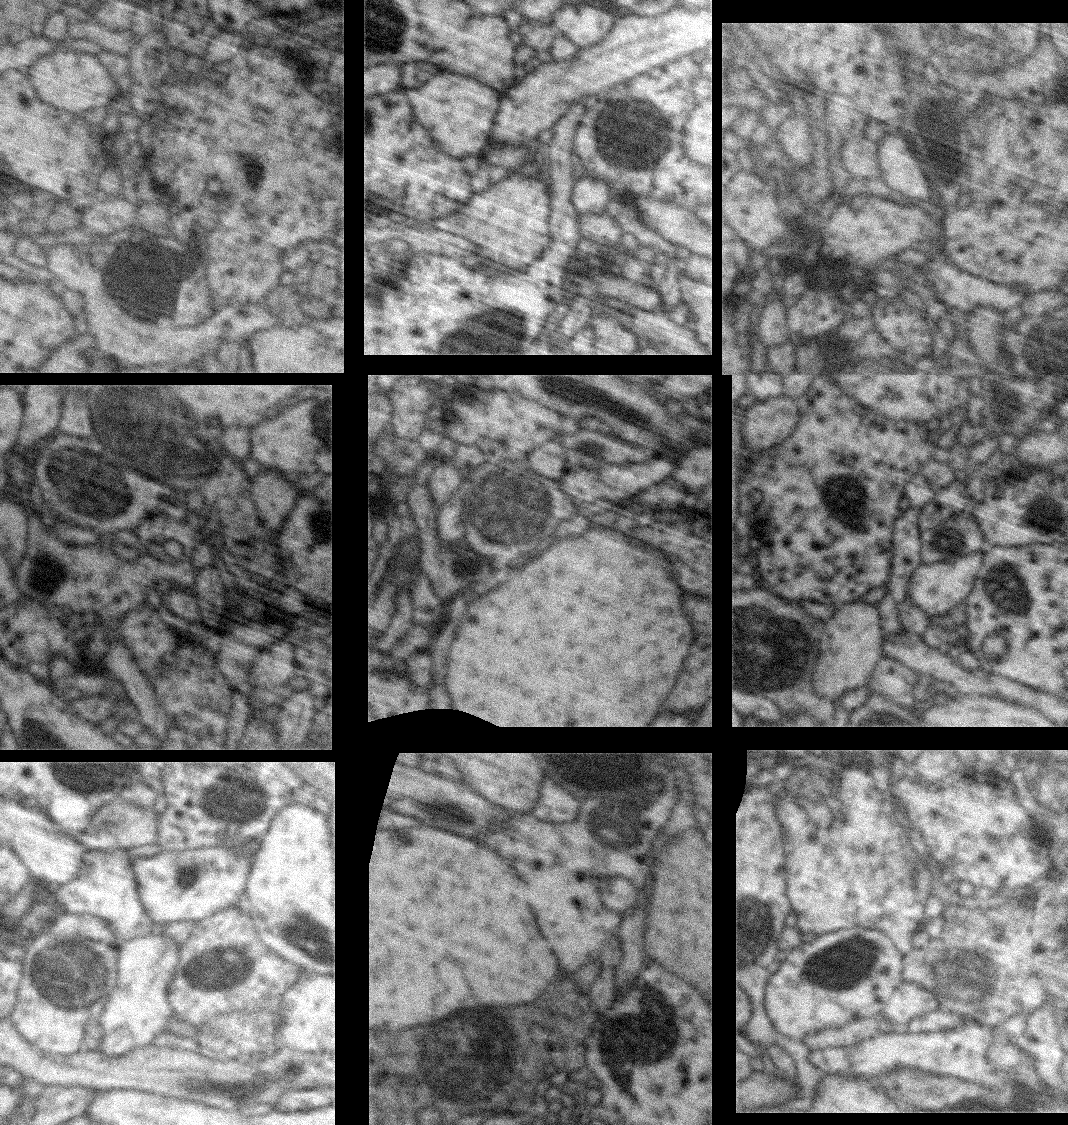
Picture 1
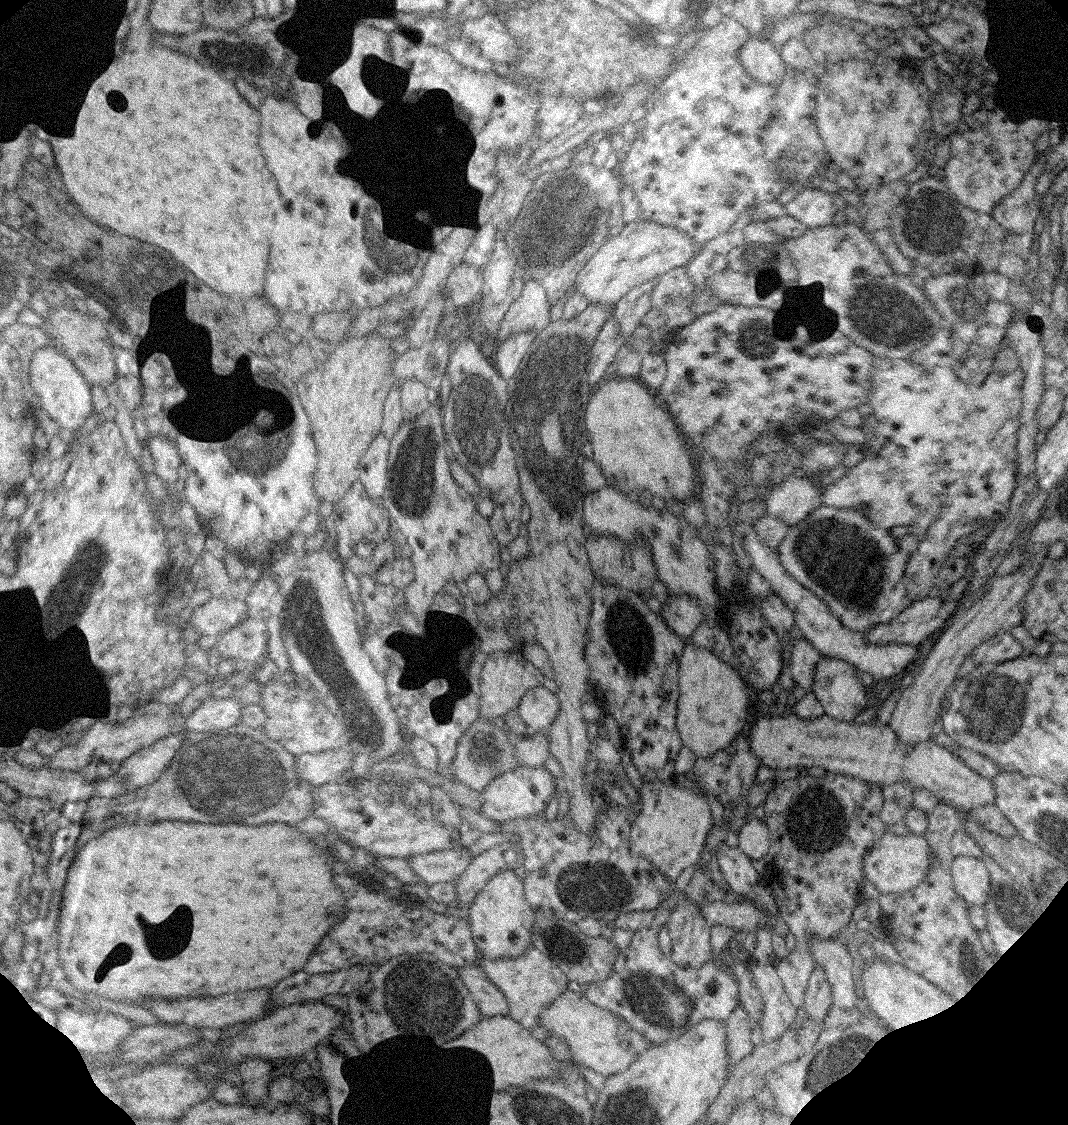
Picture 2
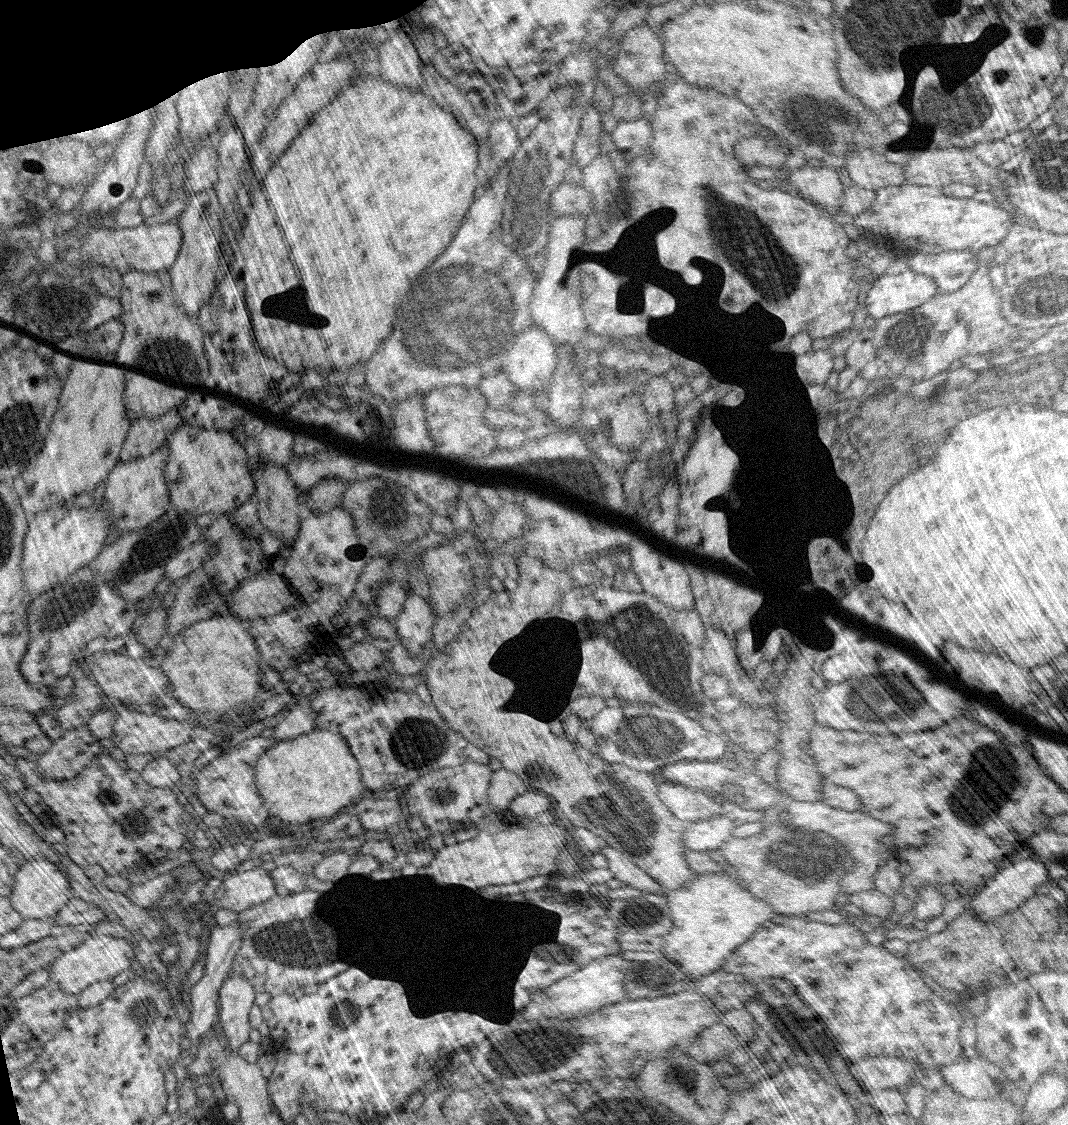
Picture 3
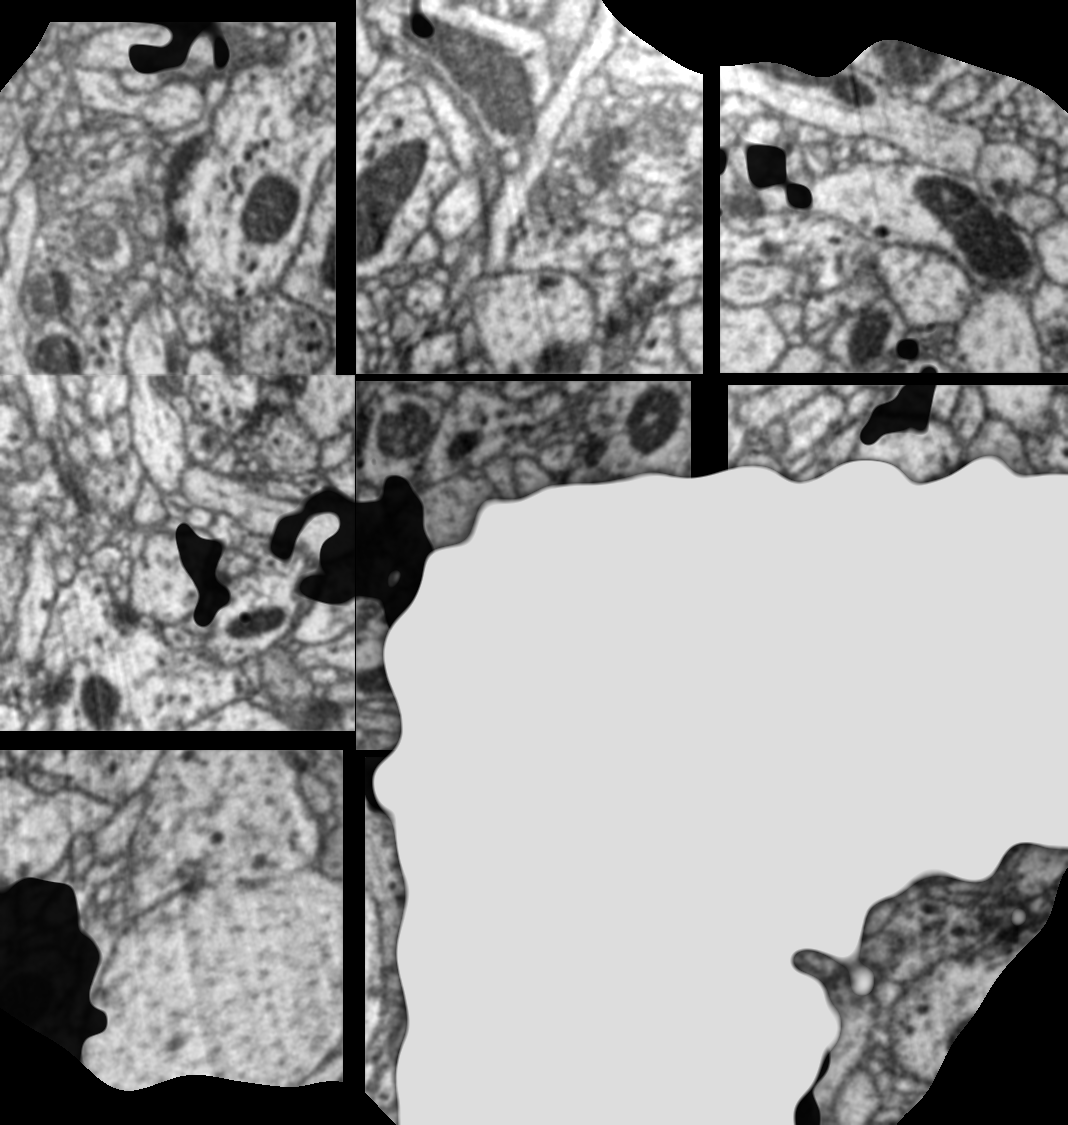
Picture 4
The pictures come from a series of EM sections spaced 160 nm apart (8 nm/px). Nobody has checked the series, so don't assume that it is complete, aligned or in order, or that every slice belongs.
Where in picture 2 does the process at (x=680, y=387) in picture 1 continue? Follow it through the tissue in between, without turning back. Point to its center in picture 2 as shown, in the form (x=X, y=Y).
(x=522, y=793)

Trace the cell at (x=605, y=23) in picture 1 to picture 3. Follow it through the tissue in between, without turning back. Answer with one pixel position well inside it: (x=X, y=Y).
(x=242, y=892)

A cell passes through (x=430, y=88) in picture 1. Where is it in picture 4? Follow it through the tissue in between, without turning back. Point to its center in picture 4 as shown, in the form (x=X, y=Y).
(x=536, y=328)

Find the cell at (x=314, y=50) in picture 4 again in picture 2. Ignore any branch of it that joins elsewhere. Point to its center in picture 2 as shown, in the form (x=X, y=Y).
(x=946, y=465)

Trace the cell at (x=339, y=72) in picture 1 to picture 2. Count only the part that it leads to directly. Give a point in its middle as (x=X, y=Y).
(x=216, y=616)

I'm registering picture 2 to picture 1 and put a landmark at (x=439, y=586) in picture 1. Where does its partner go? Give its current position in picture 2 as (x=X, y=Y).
(x=114, y=790)

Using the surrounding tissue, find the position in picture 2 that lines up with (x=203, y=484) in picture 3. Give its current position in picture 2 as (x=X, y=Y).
(x=517, y=929)

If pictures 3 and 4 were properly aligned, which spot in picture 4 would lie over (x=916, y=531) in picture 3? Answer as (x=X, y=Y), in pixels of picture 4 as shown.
(x=298, y=925)

